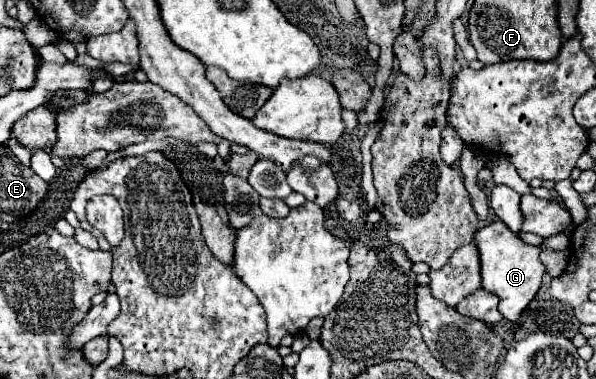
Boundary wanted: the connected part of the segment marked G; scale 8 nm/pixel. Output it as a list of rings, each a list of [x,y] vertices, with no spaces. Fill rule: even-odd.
[[[500,221],[478,229],[474,241],[478,245],[478,253],[482,261],[482,287],[486,291],[496,293],[500,297],[500,305],[498,305],[500,313],[508,321],[516,321],[520,313],[526,309],[526,305],[534,299],[542,283],[544,269],[538,257],[540,255],[538,249],[520,241],[520,237],[514,231],[506,229],[506,225],[502,225]]]

